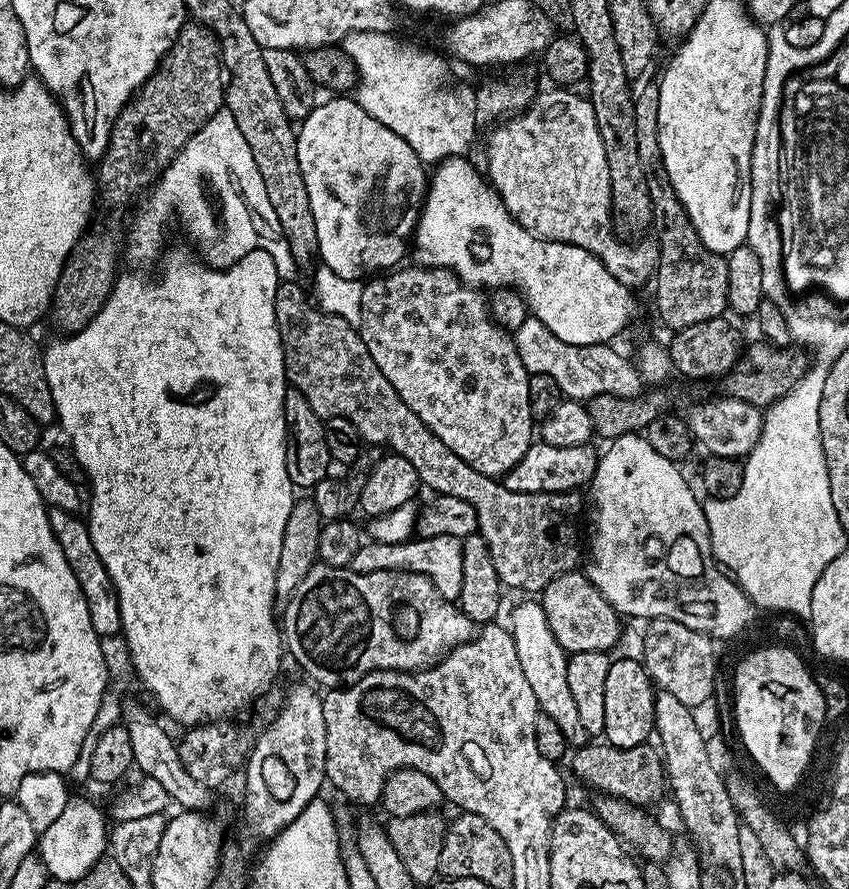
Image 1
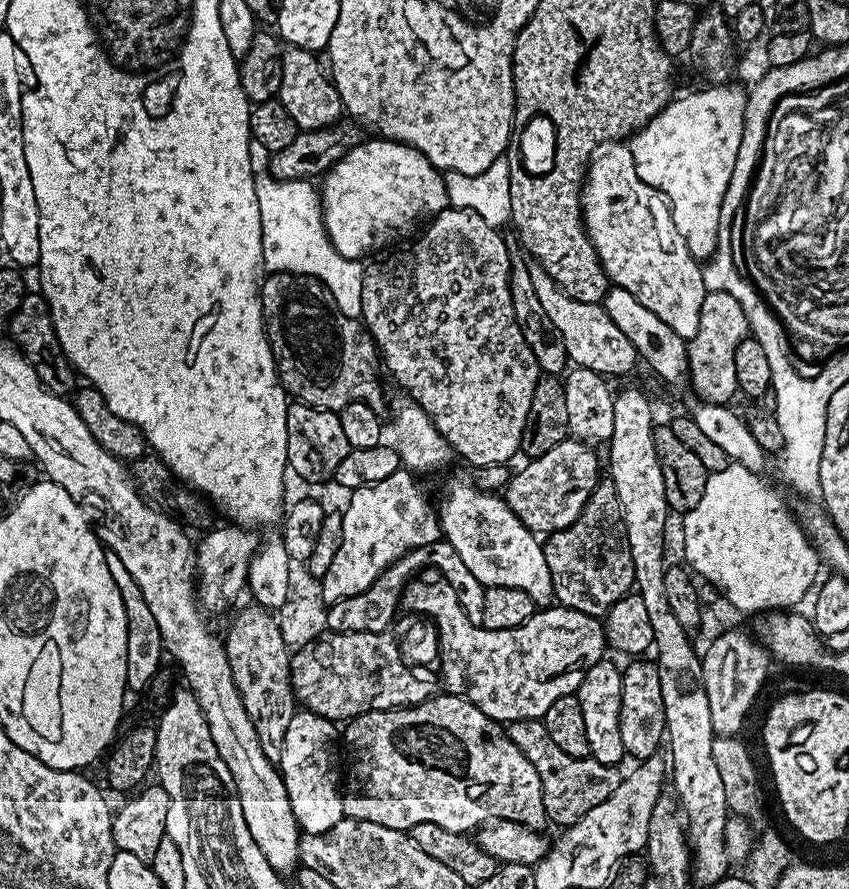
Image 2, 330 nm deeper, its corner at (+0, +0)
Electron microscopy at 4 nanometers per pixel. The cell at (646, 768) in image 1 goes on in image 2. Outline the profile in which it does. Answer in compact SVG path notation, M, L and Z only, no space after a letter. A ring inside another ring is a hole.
M543 719L514 720L507 725L506 731L514 746L518 746L518 750L530 758L530 766L538 770L546 814L553 825L567 826L574 823L579 816L586 814L586 810L594 810L594 806L606 802L606 798L614 794L621 782L621 773L616 773L617 769L613 765L586 756L574 758L563 752L550 738L550 734L546 734Z

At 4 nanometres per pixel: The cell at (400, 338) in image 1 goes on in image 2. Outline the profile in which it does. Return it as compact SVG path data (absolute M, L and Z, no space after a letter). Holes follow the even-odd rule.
M449 206L437 216L432 217L427 227L411 241L413 244L405 252L396 252L393 256L386 257L385 260L373 259L371 262L365 263L362 278L360 316L364 327L367 328L376 344L379 359L382 361L387 375L389 372L404 387L401 389L406 395L414 402L418 402L422 406L422 410L426 410L432 424L440 431L442 438L446 438L453 453L457 457L461 456L462 459L476 464L477 469L488 468L491 464L507 465L508 459L520 452L520 439L523 428L526 426L527 415L530 413L530 402L534 395L535 384L542 375L538 362L534 358L530 346L526 346L526 338L522 338L522 330L514 318L514 306L510 298L512 256L510 251L508 252L507 242L500 237L500 234L502 234L501 229L490 226L490 222L486 222L486 218L478 218L478 214L465 208Z

